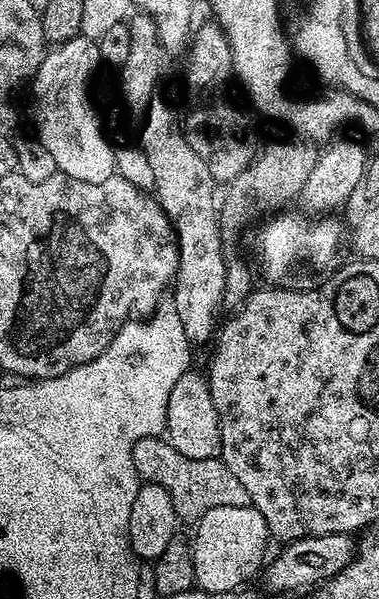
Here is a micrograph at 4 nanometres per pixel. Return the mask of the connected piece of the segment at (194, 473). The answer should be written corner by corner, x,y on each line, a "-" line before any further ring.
156,435
135,442
133,463
146,484
160,485
169,491
169,499
173,499
173,511
180,522
195,523
213,507
245,507
251,504
249,491
245,491
245,486
239,482
237,475
233,475
233,471
229,471
229,467
225,467
222,459
218,456
191,459
181,455
162,436

